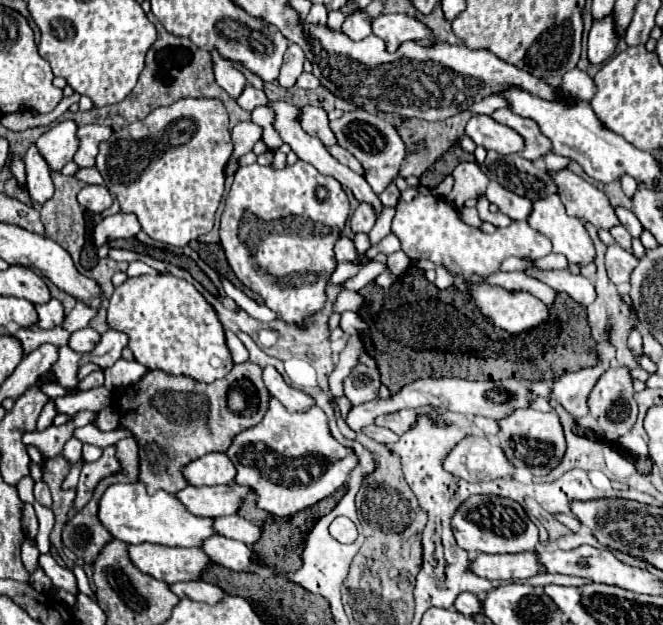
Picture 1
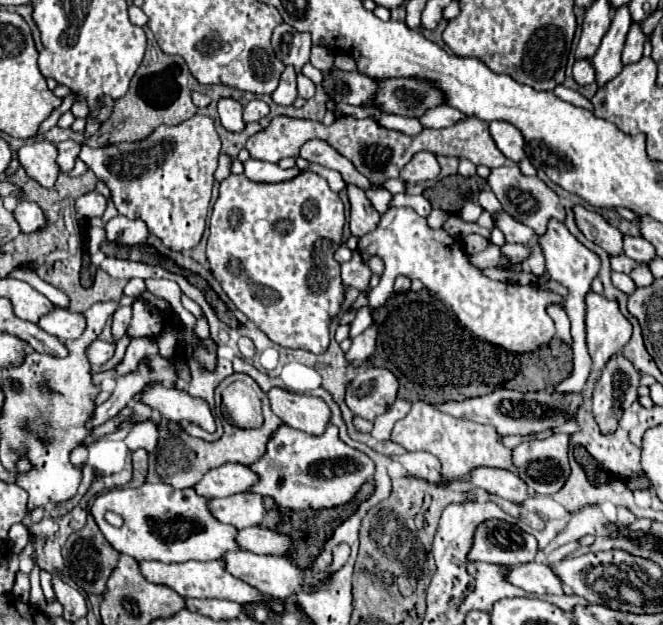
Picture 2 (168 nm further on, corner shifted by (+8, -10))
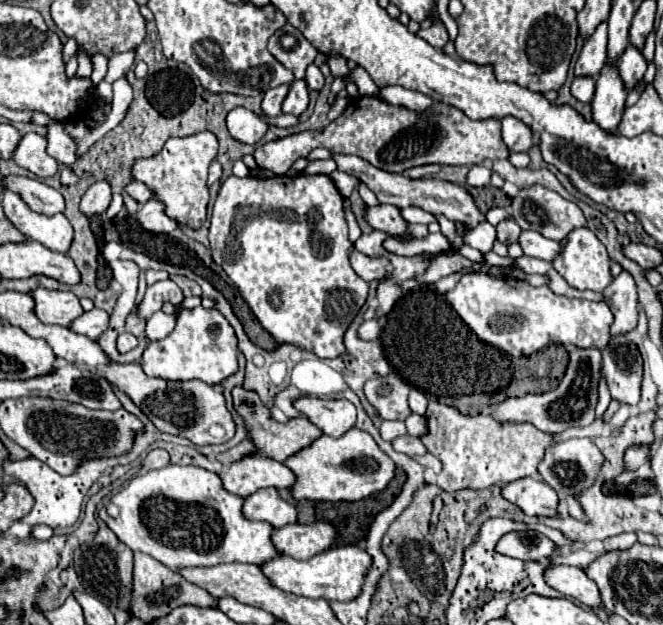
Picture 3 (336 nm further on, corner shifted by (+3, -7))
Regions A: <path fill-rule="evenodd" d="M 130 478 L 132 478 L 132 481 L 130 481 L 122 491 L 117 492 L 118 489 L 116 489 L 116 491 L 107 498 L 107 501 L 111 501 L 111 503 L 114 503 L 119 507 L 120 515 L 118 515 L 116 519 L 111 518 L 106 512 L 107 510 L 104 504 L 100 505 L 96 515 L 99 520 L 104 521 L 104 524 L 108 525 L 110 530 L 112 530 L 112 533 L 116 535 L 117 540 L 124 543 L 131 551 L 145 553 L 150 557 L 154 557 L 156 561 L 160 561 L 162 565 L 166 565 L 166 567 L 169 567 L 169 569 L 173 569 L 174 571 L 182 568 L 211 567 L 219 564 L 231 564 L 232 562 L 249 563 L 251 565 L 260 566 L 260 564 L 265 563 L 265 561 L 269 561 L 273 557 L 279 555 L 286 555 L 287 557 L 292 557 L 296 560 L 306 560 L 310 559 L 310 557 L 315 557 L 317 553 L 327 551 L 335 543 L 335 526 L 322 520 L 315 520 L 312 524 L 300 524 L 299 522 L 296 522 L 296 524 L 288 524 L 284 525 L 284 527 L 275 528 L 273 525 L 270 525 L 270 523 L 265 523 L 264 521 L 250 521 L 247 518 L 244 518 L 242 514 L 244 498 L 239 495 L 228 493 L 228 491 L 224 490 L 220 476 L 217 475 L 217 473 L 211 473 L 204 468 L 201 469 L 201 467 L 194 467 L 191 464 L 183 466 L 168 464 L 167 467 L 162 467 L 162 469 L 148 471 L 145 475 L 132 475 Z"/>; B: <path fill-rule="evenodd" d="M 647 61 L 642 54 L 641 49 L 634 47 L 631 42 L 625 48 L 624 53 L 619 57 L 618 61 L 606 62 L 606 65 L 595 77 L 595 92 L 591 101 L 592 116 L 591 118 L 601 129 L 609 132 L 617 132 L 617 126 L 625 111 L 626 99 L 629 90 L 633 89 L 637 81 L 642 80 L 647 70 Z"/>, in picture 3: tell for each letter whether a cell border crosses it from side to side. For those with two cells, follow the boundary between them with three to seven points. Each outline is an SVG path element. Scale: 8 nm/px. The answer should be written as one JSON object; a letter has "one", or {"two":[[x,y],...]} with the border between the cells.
{"A":{"two":[[275,528],[271,533],[270,539],[273,547],[279,554]]},"B":{"two":[[618,61],[619,76],[628,90]]}}

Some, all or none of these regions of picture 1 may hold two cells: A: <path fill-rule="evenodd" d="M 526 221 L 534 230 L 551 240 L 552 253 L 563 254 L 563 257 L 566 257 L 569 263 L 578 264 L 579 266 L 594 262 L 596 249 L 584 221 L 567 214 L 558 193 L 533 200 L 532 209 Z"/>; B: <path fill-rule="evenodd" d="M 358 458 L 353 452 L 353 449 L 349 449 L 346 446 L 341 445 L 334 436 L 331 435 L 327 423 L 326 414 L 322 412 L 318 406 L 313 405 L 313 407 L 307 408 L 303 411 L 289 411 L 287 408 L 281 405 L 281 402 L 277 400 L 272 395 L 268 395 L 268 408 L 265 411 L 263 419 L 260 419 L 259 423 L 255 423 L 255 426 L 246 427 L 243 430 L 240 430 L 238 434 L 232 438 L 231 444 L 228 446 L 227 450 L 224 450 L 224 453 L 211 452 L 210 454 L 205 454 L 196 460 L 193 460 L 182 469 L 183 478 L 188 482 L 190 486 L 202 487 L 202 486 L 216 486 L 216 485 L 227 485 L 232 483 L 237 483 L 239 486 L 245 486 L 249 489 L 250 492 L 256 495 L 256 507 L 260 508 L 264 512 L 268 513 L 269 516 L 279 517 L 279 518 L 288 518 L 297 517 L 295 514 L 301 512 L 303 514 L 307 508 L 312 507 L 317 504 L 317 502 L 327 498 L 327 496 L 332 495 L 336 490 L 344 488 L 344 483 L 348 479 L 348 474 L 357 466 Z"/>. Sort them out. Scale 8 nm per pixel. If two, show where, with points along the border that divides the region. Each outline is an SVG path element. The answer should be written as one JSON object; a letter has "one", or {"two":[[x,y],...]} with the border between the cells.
{"A":"one","B":{"two":[[223,453],[230,459],[235,468],[234,482]]}}

